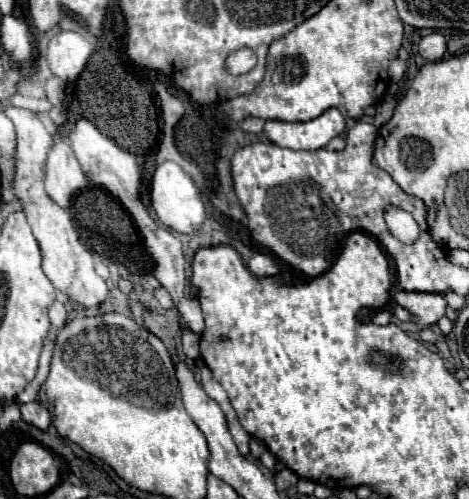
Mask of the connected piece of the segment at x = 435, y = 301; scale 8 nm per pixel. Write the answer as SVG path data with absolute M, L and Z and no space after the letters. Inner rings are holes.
M397 291L393 295L393 301L407 309L413 315L413 321L429 327L437 323L445 315L445 297L443 295L427 295L427 293L407 293Z

